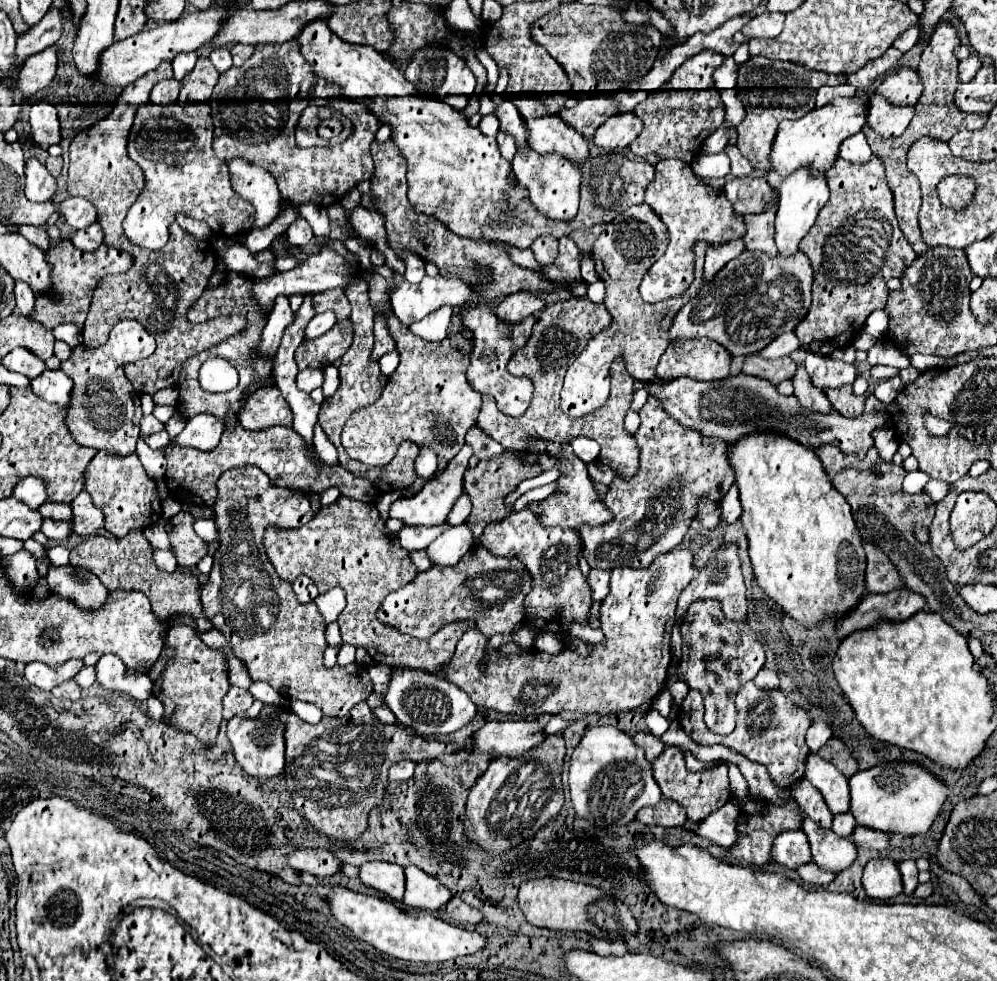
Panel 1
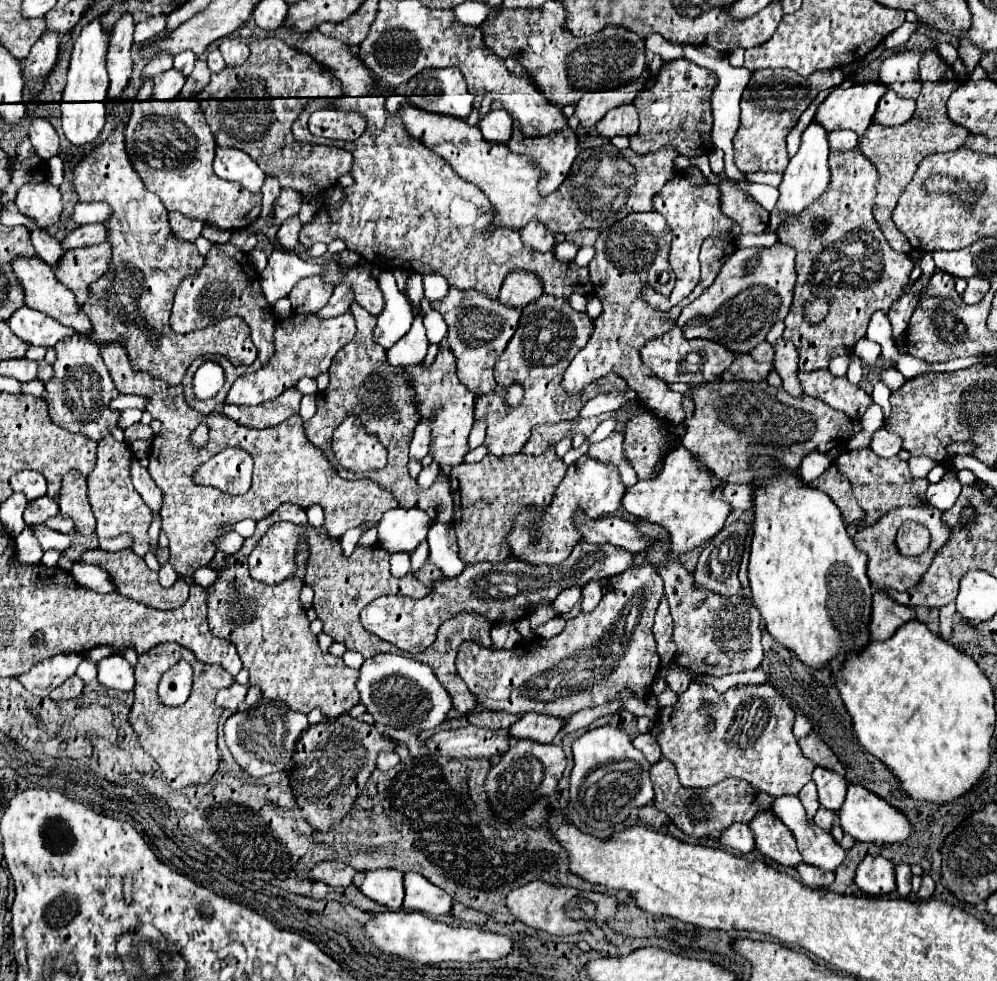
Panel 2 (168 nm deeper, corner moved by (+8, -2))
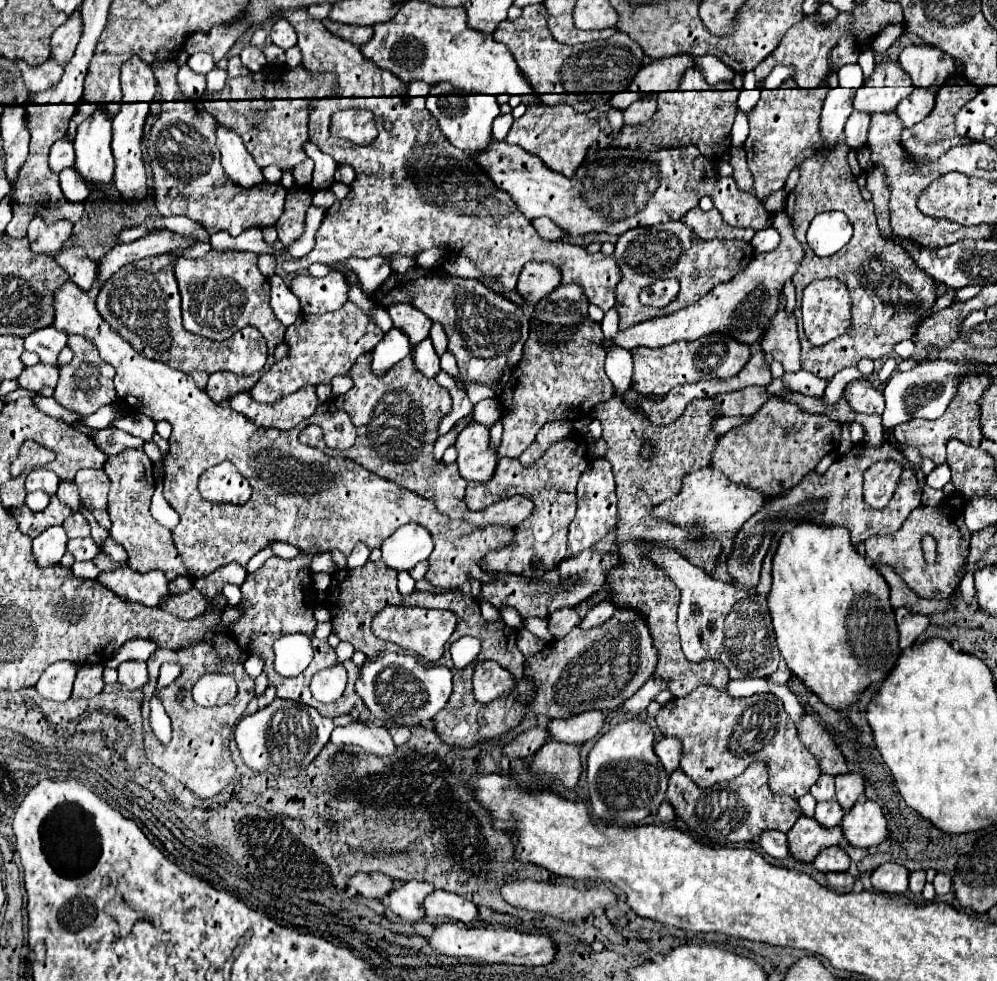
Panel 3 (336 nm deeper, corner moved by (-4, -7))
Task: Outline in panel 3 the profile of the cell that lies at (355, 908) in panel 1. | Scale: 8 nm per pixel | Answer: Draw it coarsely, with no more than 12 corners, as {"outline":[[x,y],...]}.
{"outline":[[461,923],[435,925],[429,945],[447,957],[547,965],[543,935]]}

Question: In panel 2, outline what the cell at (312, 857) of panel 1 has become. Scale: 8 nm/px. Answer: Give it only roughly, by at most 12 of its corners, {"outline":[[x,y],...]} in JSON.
{"outline":[[321,862],[311,880],[351,886],[357,870],[343,862]]}

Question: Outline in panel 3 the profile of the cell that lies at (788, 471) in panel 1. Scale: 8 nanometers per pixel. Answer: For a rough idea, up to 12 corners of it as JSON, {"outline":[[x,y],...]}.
{"outline":[[797,521],[767,597],[789,671],[835,709],[901,653],[845,527]]}

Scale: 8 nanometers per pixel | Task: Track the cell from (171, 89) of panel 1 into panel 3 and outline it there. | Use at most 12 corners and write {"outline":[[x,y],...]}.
{"outline":[[179,67],[177,85],[185,99],[201,99],[205,77]]}

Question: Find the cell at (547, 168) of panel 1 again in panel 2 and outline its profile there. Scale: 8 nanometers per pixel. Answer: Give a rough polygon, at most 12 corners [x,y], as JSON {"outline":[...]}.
{"outline":[[519,124],[507,142],[533,158],[547,174],[539,194],[565,180],[575,156],[577,134],[569,126],[527,138]]}

